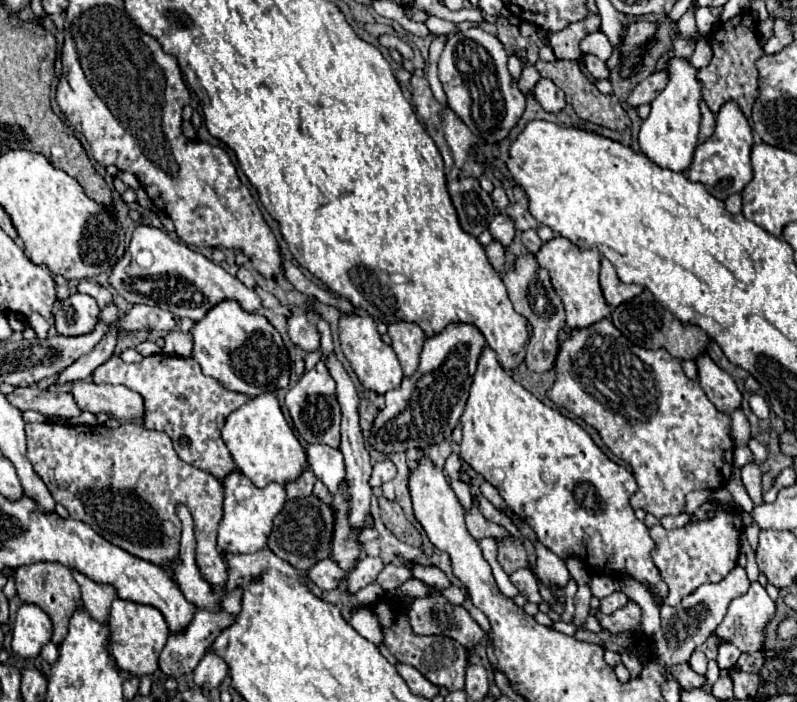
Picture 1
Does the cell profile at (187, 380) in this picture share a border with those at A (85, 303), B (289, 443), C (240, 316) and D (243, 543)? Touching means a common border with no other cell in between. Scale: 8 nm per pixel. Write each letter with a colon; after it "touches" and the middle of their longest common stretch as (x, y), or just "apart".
A: apart
B: touches (222, 427)
C: touches (217, 379)
D: touches (227, 474)

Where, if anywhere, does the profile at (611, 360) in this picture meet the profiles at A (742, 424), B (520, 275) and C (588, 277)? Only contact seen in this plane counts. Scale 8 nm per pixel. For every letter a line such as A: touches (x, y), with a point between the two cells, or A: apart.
A: touches (730, 430)
B: touches (556, 347)
C: touches (588, 325)

